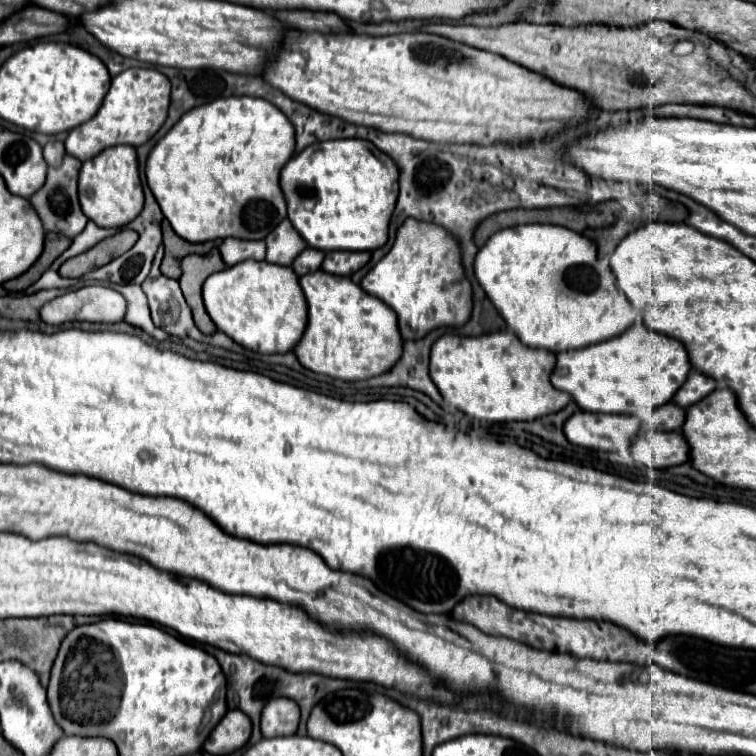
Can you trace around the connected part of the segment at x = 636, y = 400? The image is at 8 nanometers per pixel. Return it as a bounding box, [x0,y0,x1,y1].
[549,322,691,414]

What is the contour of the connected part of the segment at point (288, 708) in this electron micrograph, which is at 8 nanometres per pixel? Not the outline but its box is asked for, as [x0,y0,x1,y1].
[261,698,299,738]

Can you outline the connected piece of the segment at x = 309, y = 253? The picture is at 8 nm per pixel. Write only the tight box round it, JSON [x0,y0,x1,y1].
[291,248,325,276]

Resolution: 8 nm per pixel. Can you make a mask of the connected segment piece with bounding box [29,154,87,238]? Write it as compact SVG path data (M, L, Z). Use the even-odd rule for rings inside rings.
M65 156L63 158L63 164L59 168L49 168L47 170L47 180L45 184L29 198L33 208L37 210L41 222L43 222L43 228L47 232L57 232L57 234L63 234L67 238L75 238L77 234L83 232L85 224L87 224L87 216L83 214L81 206L79 206L79 200L77 200L77 176L79 176L79 168L81 168L81 162L73 156Z

